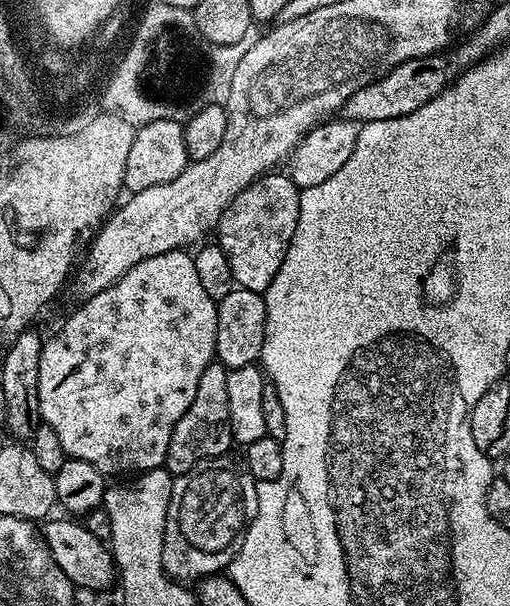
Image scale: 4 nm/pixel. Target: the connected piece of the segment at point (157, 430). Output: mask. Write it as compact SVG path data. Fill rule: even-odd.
M176 250L174 252L166 252L165 254L157 254L153 258L145 258L141 262L137 262L137 266L133 266L128 270L116 284L109 286L105 290L101 290L101 294L86 297L82 303L83 305L60 326L59 333L57 333L56 336L50 337L48 335L43 341L41 368L37 374L37 398L39 399L40 421L49 426L53 426L53 430L56 432L61 446L65 449L70 459L89 462L89 466L97 466L97 470L101 470L105 474L111 474L111 472L131 472L127 474L138 474L141 472L148 472L154 468L164 467L167 462L169 438L173 438L173 430L177 426L177 422L181 422L185 410L189 410L189 406L193 402L193 397L197 395L197 382L201 382L201 374L205 374L205 366L209 366L216 359L215 343L217 342L217 310L219 309L219 305L213 298L209 298L209 294L205 294L205 286L201 286L201 278L197 278L197 266L195 265L194 255L187 250Z

